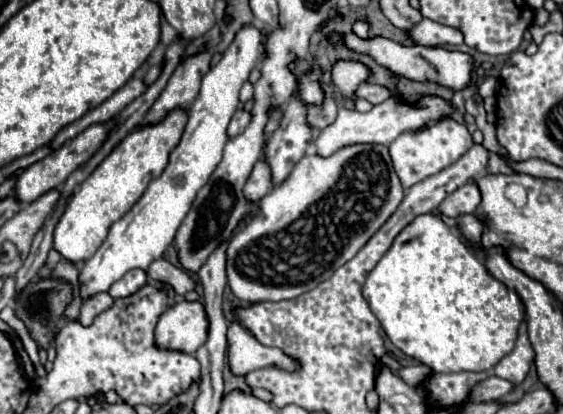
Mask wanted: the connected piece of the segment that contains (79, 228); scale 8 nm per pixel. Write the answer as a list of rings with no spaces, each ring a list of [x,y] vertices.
[[[176,109],[156,125],[136,127],[120,141],[120,145],[112,149],[112,153],[92,171],[92,175],[78,185],[54,229],[54,249],[62,259],[78,265],[96,253],[106,239],[110,225],[132,209],[152,179],[162,175],[164,167],[168,165],[170,151],[182,137],[186,119],[186,111]]]

